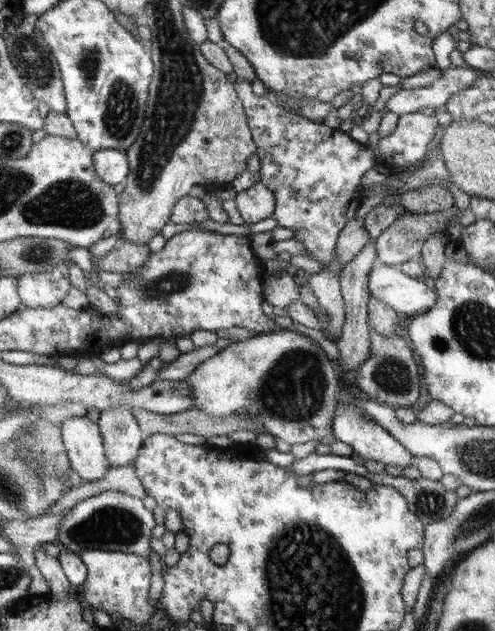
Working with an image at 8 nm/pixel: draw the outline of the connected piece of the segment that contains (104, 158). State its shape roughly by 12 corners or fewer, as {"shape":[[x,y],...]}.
{"shape":[[120,150],[93,152],[96,172],[107,183],[124,184],[130,173]]}

